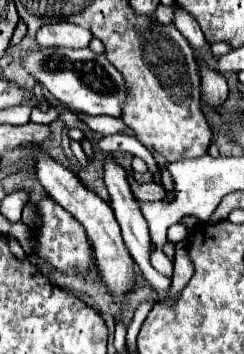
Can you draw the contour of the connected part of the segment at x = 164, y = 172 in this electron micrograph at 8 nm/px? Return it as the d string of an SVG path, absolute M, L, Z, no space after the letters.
M161 169L161 182L162 186L167 191L167 197L165 197L165 201L173 201L174 194L174 182L173 177L171 177L171 173L167 169Z

